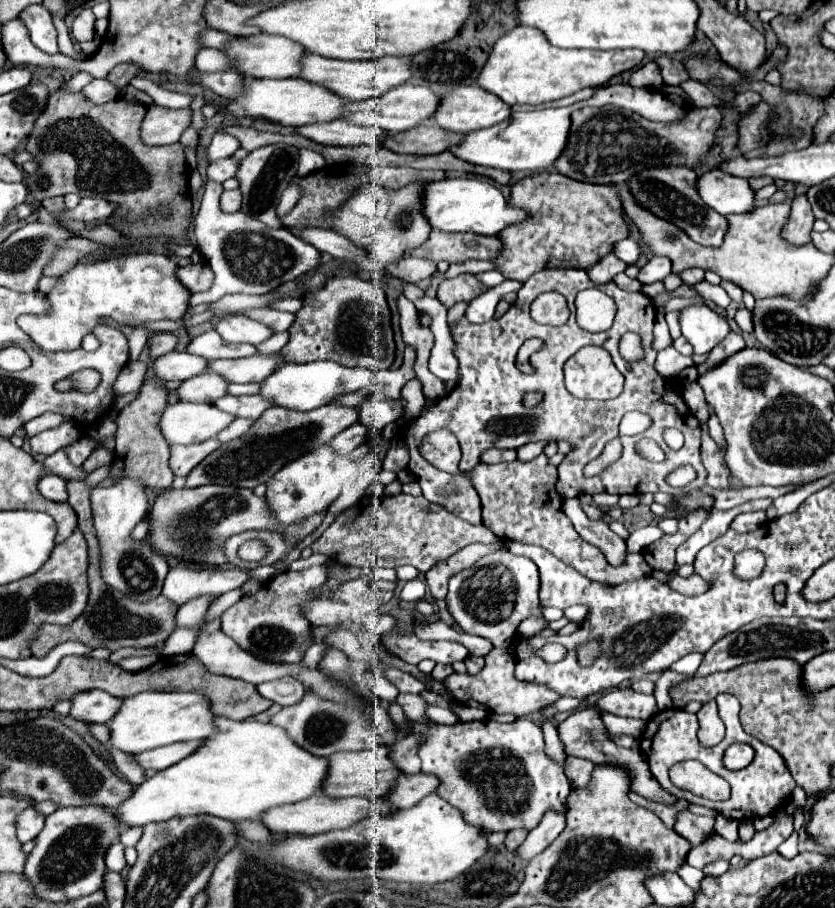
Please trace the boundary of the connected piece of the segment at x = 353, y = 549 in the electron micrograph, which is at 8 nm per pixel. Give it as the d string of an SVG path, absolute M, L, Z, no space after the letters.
M399 494L399 496L383 496L383 498L367 496L359 504L343 510L337 516L337 520L311 544L311 550L325 554L327 558L331 558L341 566L355 566L367 572L377 568L375 570L377 578L399 584L395 570L389 568L411 564L421 574L425 574L433 564L445 560L447 556L451 556L453 552L461 550L471 542L497 544L501 540L483 524L481 526L469 524L459 516L455 516L453 512L447 512L439 504L427 502L425 498Z

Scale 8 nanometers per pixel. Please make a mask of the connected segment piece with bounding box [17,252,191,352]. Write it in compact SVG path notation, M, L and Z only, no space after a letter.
M143 252L93 264L77 264L73 272L61 276L61 284L57 284L47 298L51 302L49 314L23 316L17 324L43 350L69 352L81 346L83 336L89 334L103 316L109 316L119 324L177 320L187 312L191 292L179 282L177 264L169 256Z

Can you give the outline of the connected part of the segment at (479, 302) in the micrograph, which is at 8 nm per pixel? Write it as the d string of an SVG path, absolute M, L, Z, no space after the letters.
M507 280L495 288L489 288L487 294L481 294L469 302L469 306L465 310L465 318L471 324L481 324L481 322L493 320L495 306L501 300L501 296L507 292L519 292L521 288L523 288L523 282L517 282L517 280Z

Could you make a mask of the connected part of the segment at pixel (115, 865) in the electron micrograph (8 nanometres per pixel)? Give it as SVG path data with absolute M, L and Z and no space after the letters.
M115 842L109 850L107 850L107 860L105 860L105 864L107 864L107 868L109 870L113 870L113 872L121 872L125 866L127 866L127 862L125 862L125 846L121 844L121 842Z

